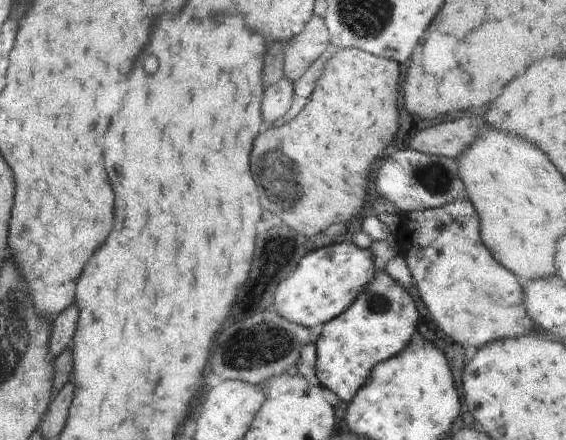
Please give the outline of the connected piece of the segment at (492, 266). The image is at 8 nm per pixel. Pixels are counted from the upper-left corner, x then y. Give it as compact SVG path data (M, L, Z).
M467 201L403 215L403 255L419 295L434 322L451 339L479 349L485 343L515 339L536 330L523 305L524 283L497 263L481 239L479 217Z

